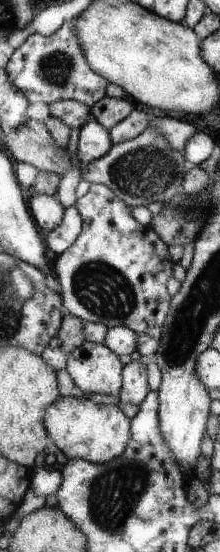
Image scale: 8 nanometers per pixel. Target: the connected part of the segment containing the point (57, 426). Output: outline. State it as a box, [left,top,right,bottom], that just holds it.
[44,393,130,464]

